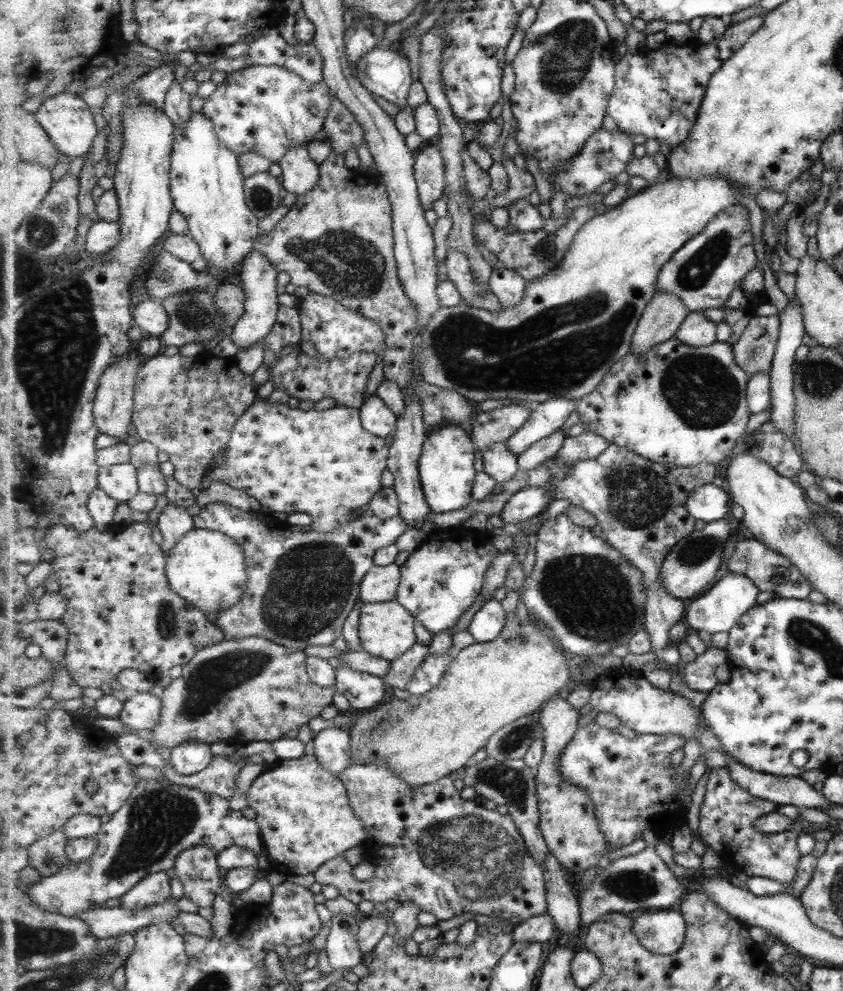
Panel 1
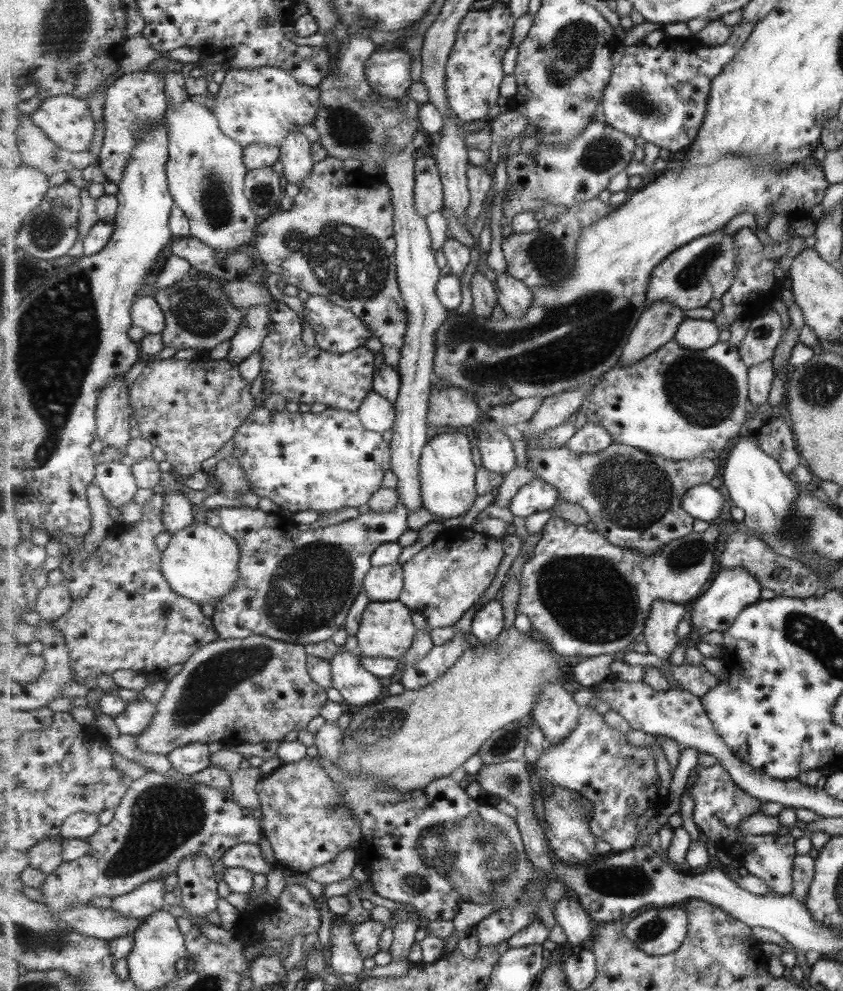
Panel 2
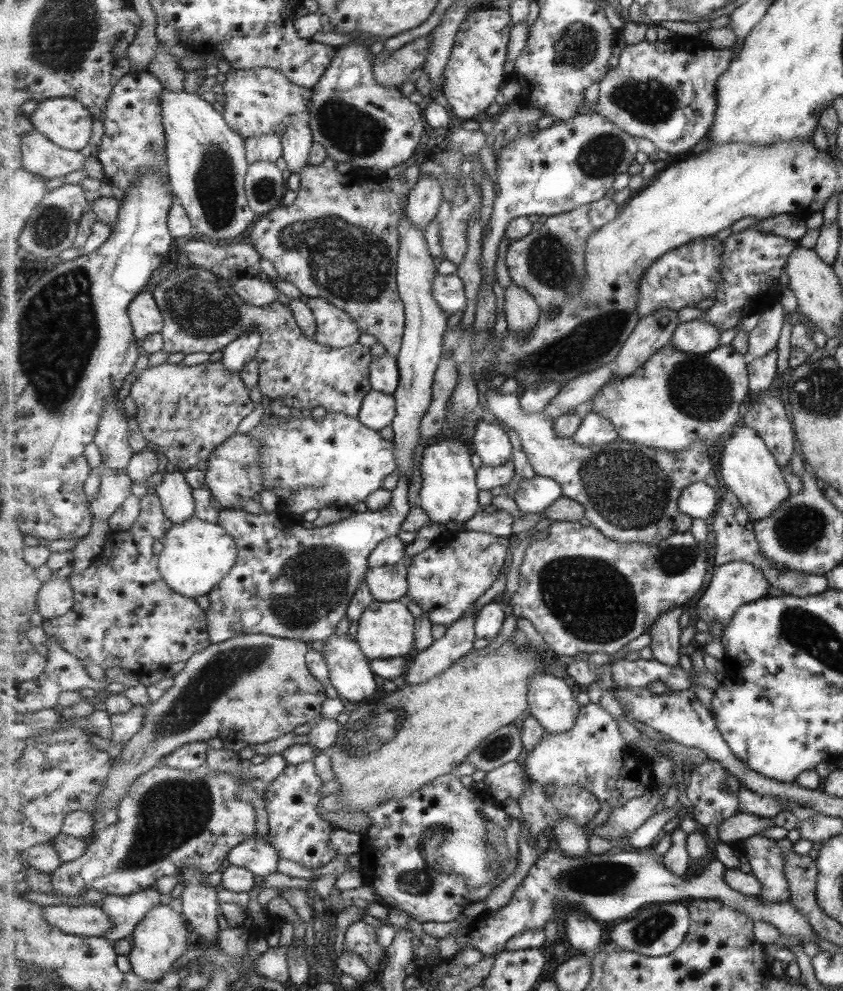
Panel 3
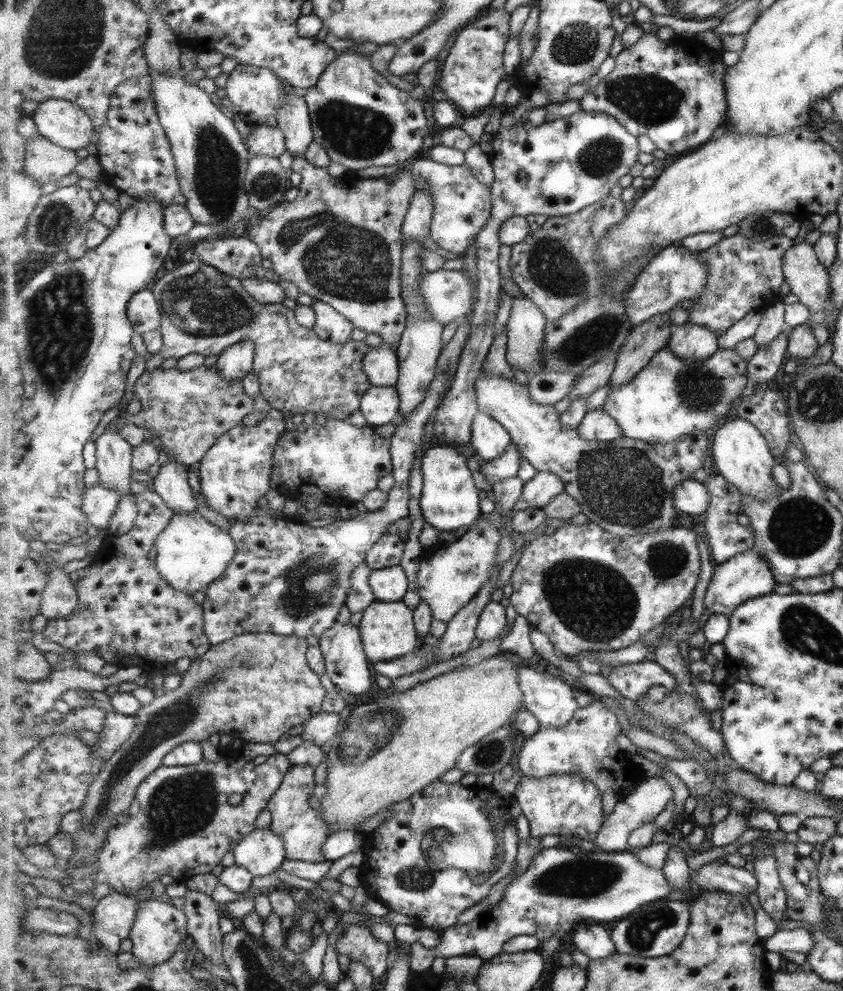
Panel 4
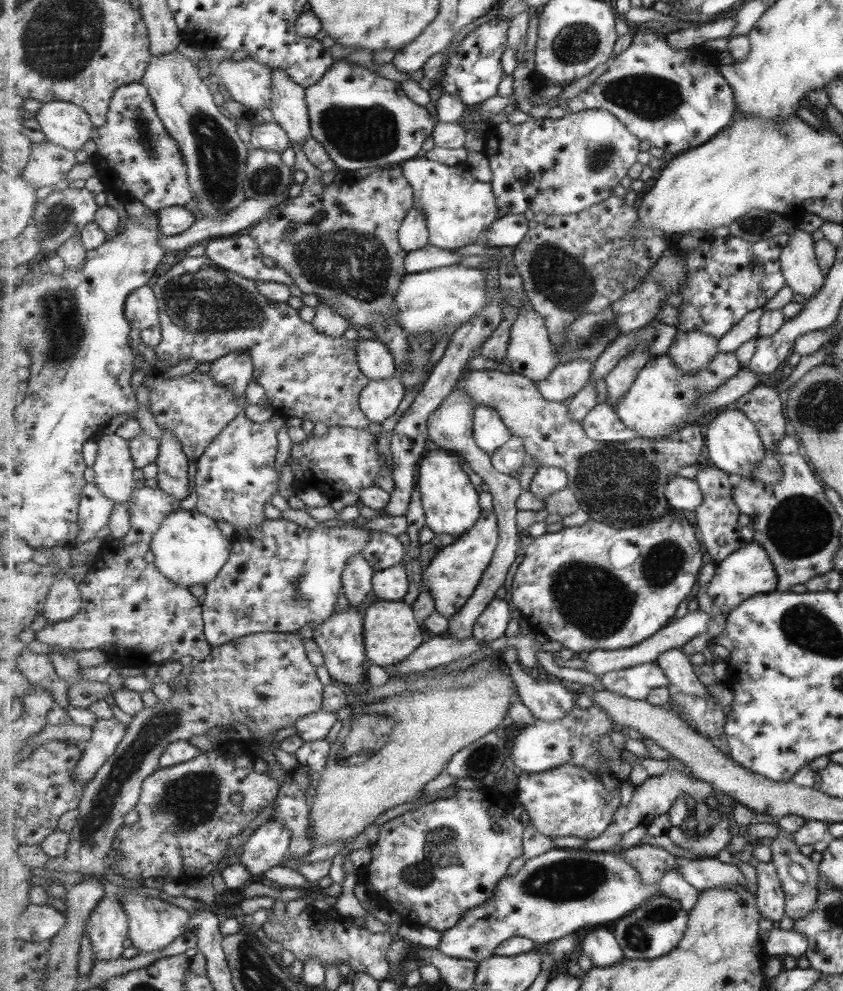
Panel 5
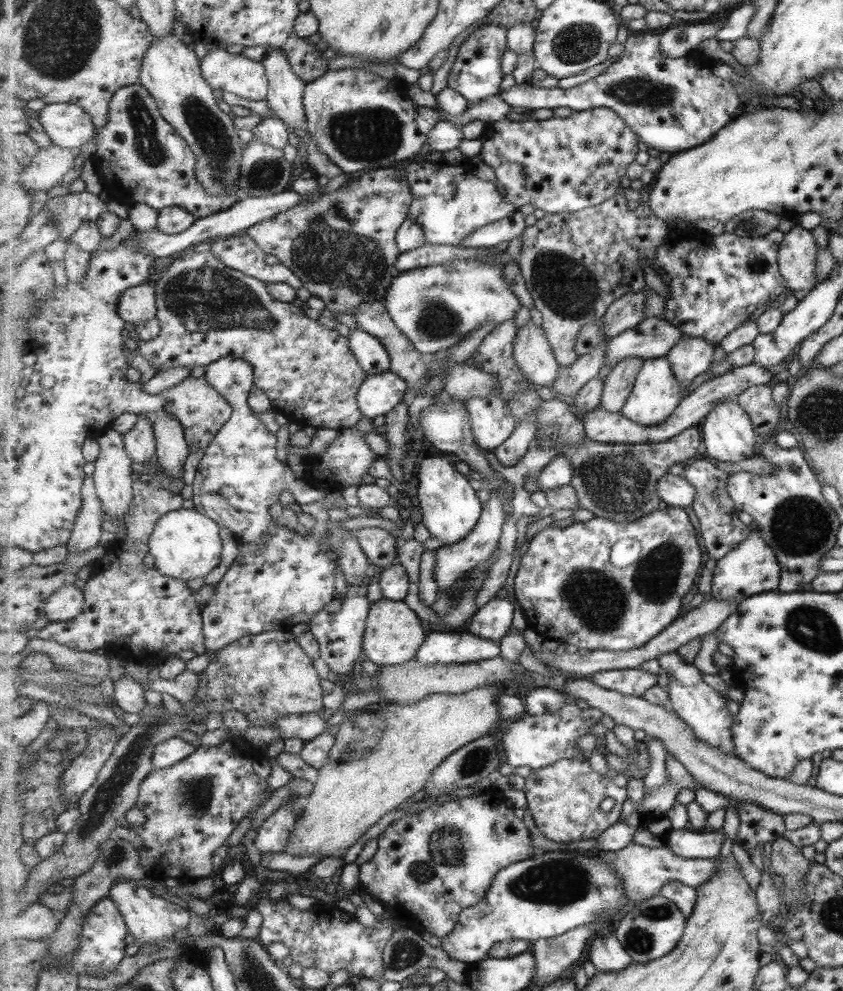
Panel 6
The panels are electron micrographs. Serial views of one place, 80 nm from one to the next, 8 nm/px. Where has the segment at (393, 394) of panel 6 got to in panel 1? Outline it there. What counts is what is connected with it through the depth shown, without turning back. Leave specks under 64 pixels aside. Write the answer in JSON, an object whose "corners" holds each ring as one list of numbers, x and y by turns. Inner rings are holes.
{"corners":[[377,394,369,396,360,410,365,431,381,439,396,435,398,416]]}

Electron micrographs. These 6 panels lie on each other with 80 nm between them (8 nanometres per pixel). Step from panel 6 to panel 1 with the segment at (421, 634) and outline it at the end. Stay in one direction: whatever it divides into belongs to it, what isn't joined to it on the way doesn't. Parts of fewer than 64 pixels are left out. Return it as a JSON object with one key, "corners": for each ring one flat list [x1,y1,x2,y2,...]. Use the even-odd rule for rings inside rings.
{"corners":[[397,600,388,603,363,604,360,616,362,648,369,655,390,661,400,659,418,643,416,617]]}

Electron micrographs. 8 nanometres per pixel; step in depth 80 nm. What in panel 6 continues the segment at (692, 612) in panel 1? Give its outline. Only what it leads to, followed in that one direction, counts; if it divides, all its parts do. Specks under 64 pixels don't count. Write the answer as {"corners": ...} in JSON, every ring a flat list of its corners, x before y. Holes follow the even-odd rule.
{"corners":[[755,529,751,536,741,541,741,544,737,544,725,558,717,562,713,570,711,598,740,603,757,594,777,591,780,587,781,571,781,565,774,550]]}

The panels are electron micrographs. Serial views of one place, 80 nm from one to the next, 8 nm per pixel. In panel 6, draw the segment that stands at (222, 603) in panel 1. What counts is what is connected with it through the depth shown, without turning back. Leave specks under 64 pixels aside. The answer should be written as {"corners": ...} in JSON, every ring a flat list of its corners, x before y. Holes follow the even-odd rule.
{"corners":[[195,508,165,514,150,539,150,554,155,558,155,567,167,576,185,582,209,576,221,564,223,540,219,536,219,527,215,520]]}

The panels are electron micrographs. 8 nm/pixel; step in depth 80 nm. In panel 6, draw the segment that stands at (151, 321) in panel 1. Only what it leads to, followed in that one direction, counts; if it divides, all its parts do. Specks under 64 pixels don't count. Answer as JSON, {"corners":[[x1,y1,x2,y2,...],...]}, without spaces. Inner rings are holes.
{"corners":[[150,281,126,290,120,300,120,315,135,326,158,318,154,282]]}

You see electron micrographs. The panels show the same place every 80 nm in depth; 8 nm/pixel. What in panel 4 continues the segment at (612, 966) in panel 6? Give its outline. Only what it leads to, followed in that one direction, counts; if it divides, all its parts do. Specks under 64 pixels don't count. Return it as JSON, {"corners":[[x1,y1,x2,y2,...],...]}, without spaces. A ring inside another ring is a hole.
{"corners":[[598,924,575,926,574,932,567,940,584,953,590,961,605,958,616,952,611,934]]}

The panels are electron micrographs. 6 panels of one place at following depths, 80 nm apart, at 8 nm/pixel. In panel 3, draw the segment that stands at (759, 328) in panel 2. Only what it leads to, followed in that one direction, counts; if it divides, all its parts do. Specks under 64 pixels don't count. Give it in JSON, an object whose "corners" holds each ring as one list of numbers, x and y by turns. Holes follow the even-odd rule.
{"corners":[[774,304,762,313,760,323,750,332,748,359,763,358,773,352,779,344,783,324,785,324,785,312,781,304]]}

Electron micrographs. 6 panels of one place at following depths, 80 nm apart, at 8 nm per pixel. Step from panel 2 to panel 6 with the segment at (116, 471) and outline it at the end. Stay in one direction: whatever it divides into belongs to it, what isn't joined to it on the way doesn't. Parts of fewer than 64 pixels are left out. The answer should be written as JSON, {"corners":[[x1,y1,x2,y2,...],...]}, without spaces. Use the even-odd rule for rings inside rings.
{"corners":[[91,476,85,479,82,497,83,508,77,518,73,537,67,546,67,550,71,554,99,546,104,529,107,527,103,502,99,498,96,482]]}

